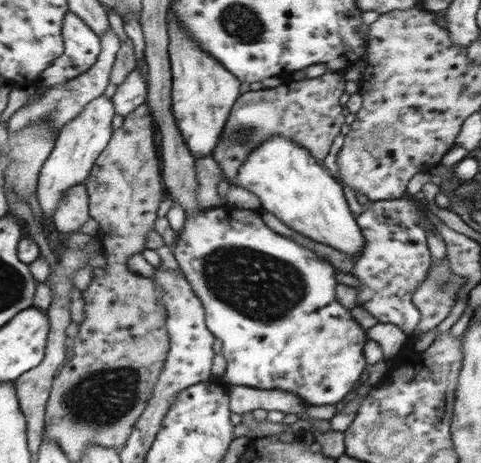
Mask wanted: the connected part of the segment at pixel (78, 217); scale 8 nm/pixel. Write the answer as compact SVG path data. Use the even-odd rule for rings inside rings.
M85 184L66 191L52 215L57 230L65 233L80 230L89 218L89 194Z

